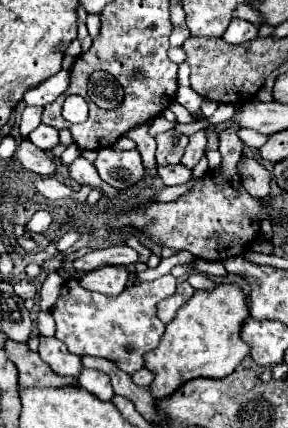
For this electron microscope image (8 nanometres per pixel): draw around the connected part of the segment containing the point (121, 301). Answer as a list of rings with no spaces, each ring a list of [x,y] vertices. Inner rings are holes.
[[[165,274],[153,282],[127,286],[117,296],[105,296],[85,290],[75,278],[65,280],[57,304],[51,308],[57,322],[55,338],[77,356],[97,356],[115,362],[123,372],[143,368],[143,354],[157,348],[165,324],[157,316],[157,304],[175,292],[177,280]]]

